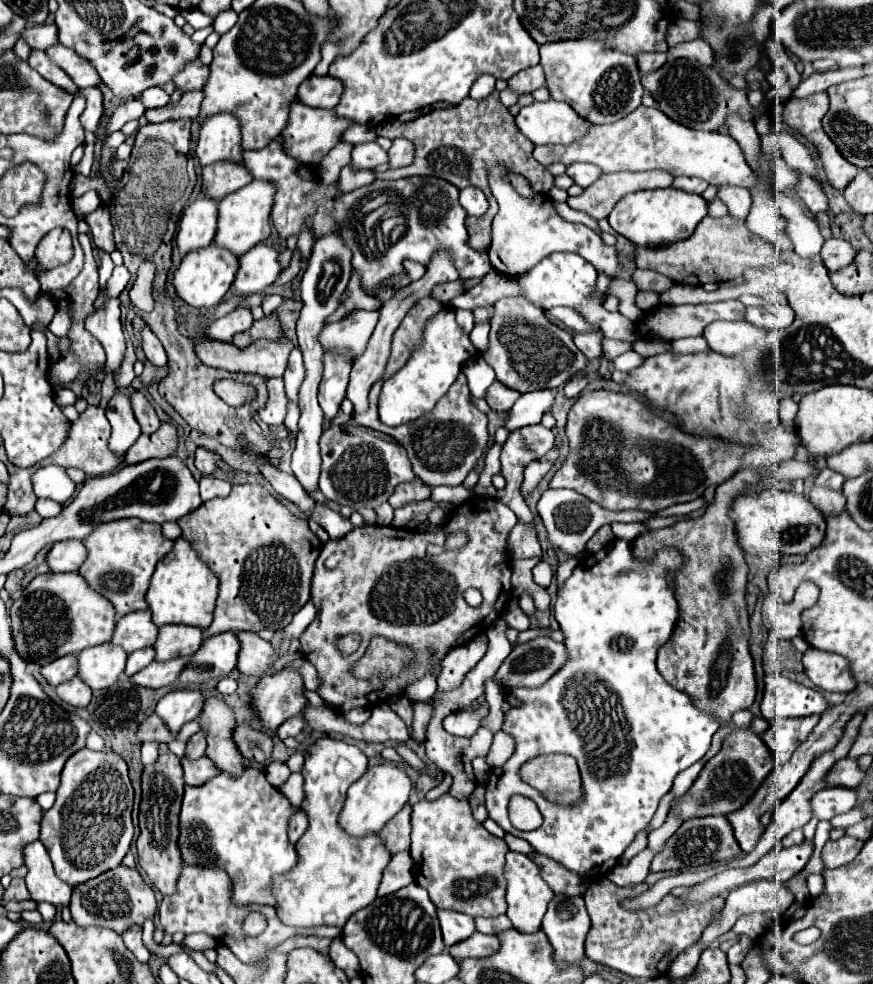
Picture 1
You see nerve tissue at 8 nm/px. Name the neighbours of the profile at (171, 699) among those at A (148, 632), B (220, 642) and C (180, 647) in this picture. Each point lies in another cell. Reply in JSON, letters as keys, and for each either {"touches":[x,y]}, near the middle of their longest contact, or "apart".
{"A":"apart","B":{"touches":[191,686]},"C":"apart"}

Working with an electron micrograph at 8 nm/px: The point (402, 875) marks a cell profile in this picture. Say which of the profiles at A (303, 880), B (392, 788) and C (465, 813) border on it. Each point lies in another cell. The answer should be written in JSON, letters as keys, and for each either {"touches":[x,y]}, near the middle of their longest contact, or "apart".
{"A":{"touches":[382,875]},"B":"apart","C":{"touches":[413,866]}}

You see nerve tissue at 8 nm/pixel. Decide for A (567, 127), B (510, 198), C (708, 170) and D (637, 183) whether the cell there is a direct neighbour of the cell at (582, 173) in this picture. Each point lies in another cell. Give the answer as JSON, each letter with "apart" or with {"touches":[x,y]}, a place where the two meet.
{"A":"apart","B":"apart","C":{"touches":[588,162]},"D":{"touches":[593,182]}}

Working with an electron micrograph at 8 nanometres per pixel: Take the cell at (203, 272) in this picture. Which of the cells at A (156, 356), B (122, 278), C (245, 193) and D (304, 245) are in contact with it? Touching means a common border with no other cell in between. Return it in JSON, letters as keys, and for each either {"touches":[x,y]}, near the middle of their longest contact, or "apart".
{"A":"apart","B":"apart","C":{"touches":[226,248]},"D":"apart"}

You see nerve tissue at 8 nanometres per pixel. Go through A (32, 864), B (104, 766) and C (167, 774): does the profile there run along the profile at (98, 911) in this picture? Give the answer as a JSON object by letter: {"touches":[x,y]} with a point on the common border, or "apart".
{"A":{"touches":[70,895]},"B":{"touches":[96,876]},"C":{"touches":[145,876]}}

